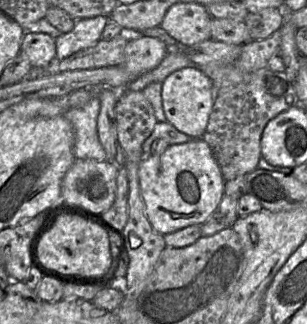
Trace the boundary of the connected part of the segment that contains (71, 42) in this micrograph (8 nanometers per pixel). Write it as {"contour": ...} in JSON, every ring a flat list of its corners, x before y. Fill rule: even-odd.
{"contour":[[108,16,76,20,73,29,56,38,56,57,64,59,75,52,93,46,101,39,101,34,109,21]]}

